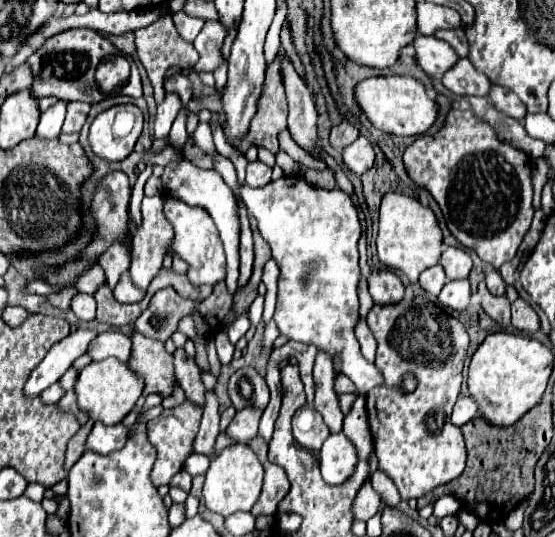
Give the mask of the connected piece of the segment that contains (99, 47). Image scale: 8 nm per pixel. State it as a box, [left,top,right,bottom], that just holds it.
[26,29,120,103]

